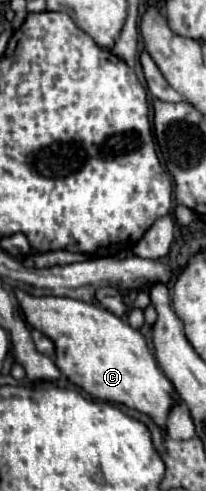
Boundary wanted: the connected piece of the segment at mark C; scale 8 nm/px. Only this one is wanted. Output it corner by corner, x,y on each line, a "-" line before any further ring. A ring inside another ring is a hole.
18,290
16,296
28,324
48,334
48,338
56,344
56,366
72,384
88,392
92,398
124,404
144,412
162,430
166,430
168,414
178,404
174,398
174,386
158,370
140,330
132,328
116,314
88,302
56,296
36,298
22,290

